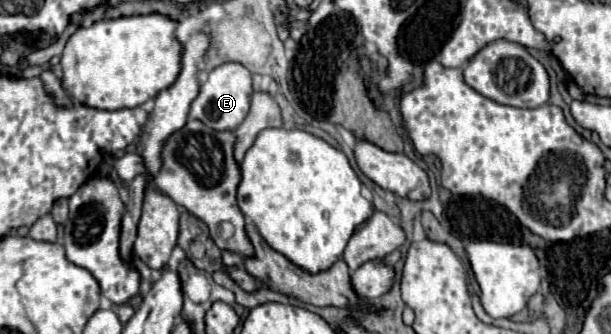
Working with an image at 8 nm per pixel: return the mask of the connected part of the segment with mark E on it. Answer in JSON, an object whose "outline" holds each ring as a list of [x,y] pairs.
{"outline":[[[223,63],[207,75],[207,81],[201,85],[199,95],[191,103],[189,115],[215,131],[235,131],[239,123],[243,123],[243,119],[247,117],[251,105],[251,93],[253,93],[253,81],[249,69],[245,69],[241,63]]]}

